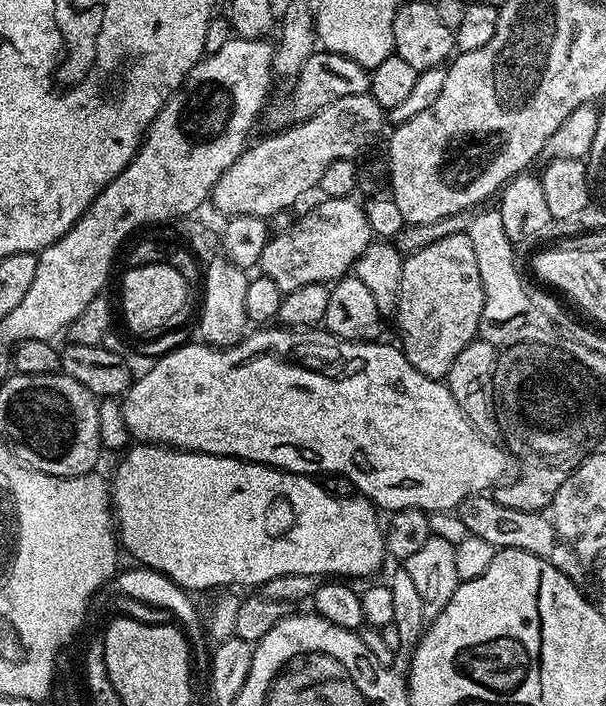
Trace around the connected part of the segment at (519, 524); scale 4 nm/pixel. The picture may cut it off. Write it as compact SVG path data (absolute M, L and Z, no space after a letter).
M481 494L479 496L468 496L461 502L458 509L460 520L464 523L463 531L465 533L477 536L478 538L486 538L486 542L490 542L498 550L502 548L517 548L518 550L526 550L530 554L534 554L538 558L542 558L546 562L550 562L558 570L562 570L562 574L566 574L566 578L570 578L575 584L584 586L590 580L588 567L584 565L584 560L578 558L578 554L560 537L558 530L552 525L551 519L544 512L523 512L522 510L510 510L506 506L502 506L498 501L492 499L491 495Z

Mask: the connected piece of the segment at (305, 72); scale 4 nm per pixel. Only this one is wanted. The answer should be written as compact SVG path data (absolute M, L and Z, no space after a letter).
M317 50L306 62L306 66L302 66L291 84L292 89L281 100L273 99L262 113L263 123L268 123L269 129L283 130L293 124L300 124L318 114L318 110L330 106L330 102L338 102L338 98L365 95L372 87L372 77L369 69L354 62L353 58Z

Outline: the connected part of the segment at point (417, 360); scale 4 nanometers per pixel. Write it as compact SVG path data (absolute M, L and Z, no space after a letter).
M467 231L438 238L438 242L430 242L430 246L422 246L417 252L407 253L404 256L402 286L394 313L396 328L400 331L400 351L419 372L431 380L447 377L450 366L454 366L454 358L458 358L458 354L462 354L462 350L466 350L466 346L477 339L483 305L482 278L478 274L474 245L471 244Z

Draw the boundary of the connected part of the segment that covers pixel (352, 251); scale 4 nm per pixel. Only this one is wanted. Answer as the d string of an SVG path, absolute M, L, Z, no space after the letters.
M353 197L321 199L314 208L275 233L262 250L258 268L280 292L293 292L299 286L333 283L341 279L372 243L372 226Z

